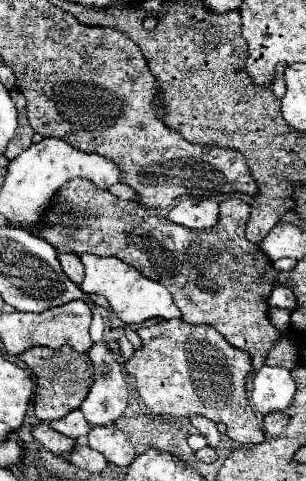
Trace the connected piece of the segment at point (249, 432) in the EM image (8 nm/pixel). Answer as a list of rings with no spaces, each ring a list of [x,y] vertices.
[[[182,319],[160,321],[152,327],[138,327],[136,333],[142,339],[142,347],[130,357],[126,371],[134,377],[138,393],[152,413],[172,417],[202,415],[214,423],[224,423],[228,427],[228,437],[242,445],[258,445],[264,439],[264,431],[258,423],[258,417],[254,415],[254,409],[248,409],[246,379],[252,371],[252,359],[246,355],[246,351],[230,347],[214,327],[196,327]]]

